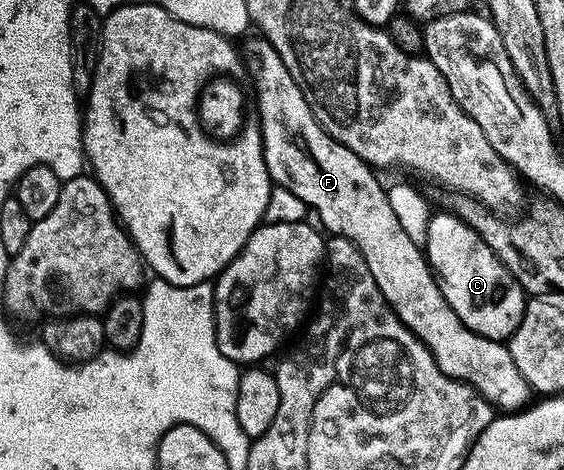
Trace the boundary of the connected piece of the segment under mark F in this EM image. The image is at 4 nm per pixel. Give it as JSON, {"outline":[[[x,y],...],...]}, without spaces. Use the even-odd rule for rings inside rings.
{"outline":[[[255,36],[256,38],[245,37],[243,39],[244,46],[242,45],[242,61],[247,77],[250,79],[251,89],[254,91],[254,101],[256,109],[260,115],[260,135],[264,141],[264,159],[266,160],[266,168],[268,169],[268,175],[271,176],[273,183],[277,186],[285,186],[288,190],[294,192],[298,196],[298,200],[302,200],[310,207],[314,214],[320,217],[319,225],[323,227],[329,235],[339,236],[342,238],[350,239],[357,248],[360,249],[360,255],[366,260],[366,264],[370,268],[370,276],[374,276],[374,284],[382,292],[382,296],[388,301],[395,312],[404,321],[405,326],[416,335],[417,338],[423,342],[424,347],[432,353],[434,360],[438,364],[440,371],[448,378],[455,378],[458,382],[466,382],[477,394],[481,394],[484,399],[490,403],[497,411],[500,412],[519,412],[529,405],[530,399],[528,397],[534,394],[531,386],[522,376],[522,372],[518,372],[518,364],[514,364],[514,360],[510,356],[507,345],[503,341],[487,338],[485,334],[477,334],[475,329],[466,324],[462,324],[462,320],[456,315],[456,310],[450,308],[448,301],[444,299],[444,294],[440,291],[440,284],[435,274],[432,273],[432,267],[428,264],[425,251],[416,247],[417,239],[413,235],[408,234],[402,228],[402,224],[398,224],[398,216],[394,216],[394,208],[390,208],[390,200],[388,199],[388,191],[380,182],[375,178],[373,167],[368,163],[362,161],[360,157],[354,152],[350,152],[350,148],[346,148],[336,138],[332,137],[327,130],[324,129],[324,123],[318,117],[316,119],[317,111],[314,109],[313,103],[306,97],[304,90],[300,87],[300,83],[296,81],[296,78],[286,68],[286,64],[282,64],[282,56],[274,47],[272,47],[268,39],[263,36]]]}

